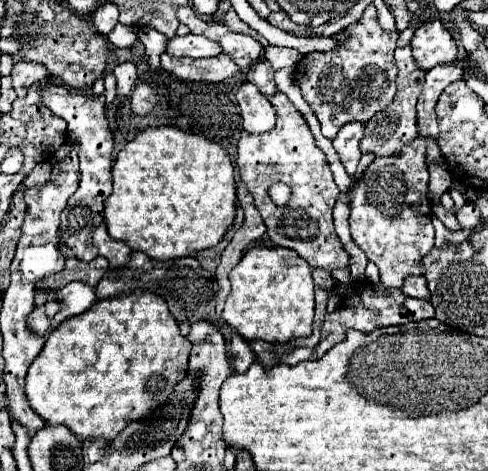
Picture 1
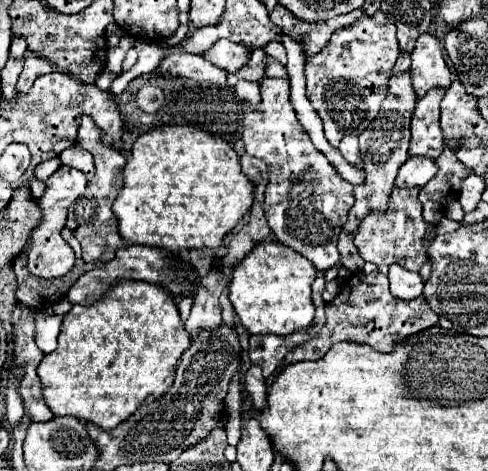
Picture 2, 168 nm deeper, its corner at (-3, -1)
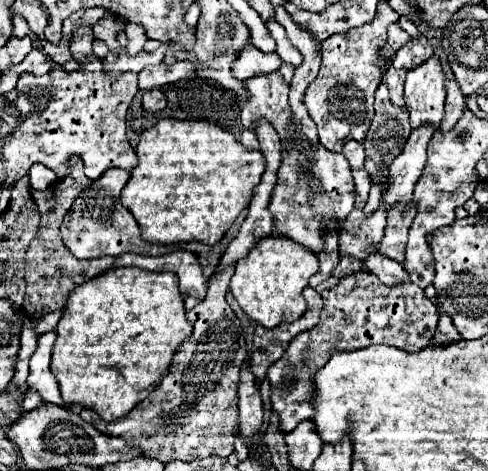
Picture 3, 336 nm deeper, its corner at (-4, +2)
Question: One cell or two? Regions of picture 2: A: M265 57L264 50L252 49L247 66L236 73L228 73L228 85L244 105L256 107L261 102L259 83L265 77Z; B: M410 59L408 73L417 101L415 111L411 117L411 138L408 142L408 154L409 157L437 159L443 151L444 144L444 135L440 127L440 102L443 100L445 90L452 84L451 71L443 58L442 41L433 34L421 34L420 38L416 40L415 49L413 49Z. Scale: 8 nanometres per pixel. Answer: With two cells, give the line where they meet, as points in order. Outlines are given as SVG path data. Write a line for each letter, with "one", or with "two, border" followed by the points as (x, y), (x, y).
A: two, border (258, 83), (256, 81), (238, 79), (231, 86)
B: two, border (444, 90), (442, 88), (433, 88), (417, 101)

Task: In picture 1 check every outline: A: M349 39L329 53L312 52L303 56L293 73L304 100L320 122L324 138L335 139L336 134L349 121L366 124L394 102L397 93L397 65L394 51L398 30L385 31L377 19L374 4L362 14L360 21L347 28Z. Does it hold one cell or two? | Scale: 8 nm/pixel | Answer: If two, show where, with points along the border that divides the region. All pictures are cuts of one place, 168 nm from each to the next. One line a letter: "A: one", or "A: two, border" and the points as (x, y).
A: one

